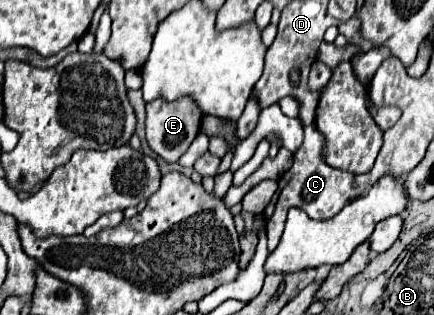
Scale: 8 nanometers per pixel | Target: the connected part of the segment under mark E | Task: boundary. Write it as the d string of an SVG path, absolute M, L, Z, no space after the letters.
M179 97L179 101L163 101L155 99L147 103L147 121L145 121L145 133L149 147L163 157L165 161L179 161L179 157L189 149L193 139L197 137L203 121L203 111L191 97Z

